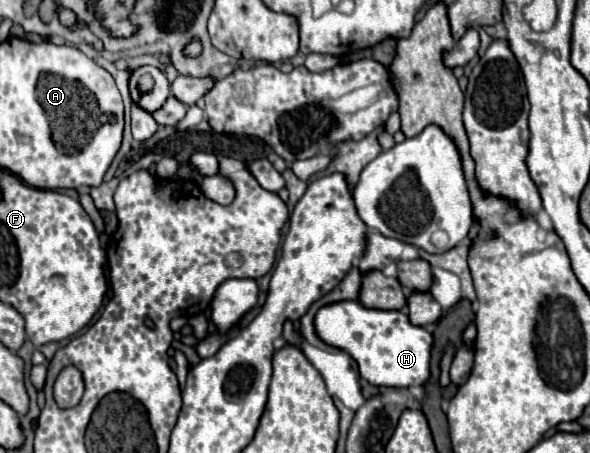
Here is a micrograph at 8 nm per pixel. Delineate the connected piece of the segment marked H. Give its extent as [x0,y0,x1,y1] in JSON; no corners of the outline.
[315,301,433,387]

